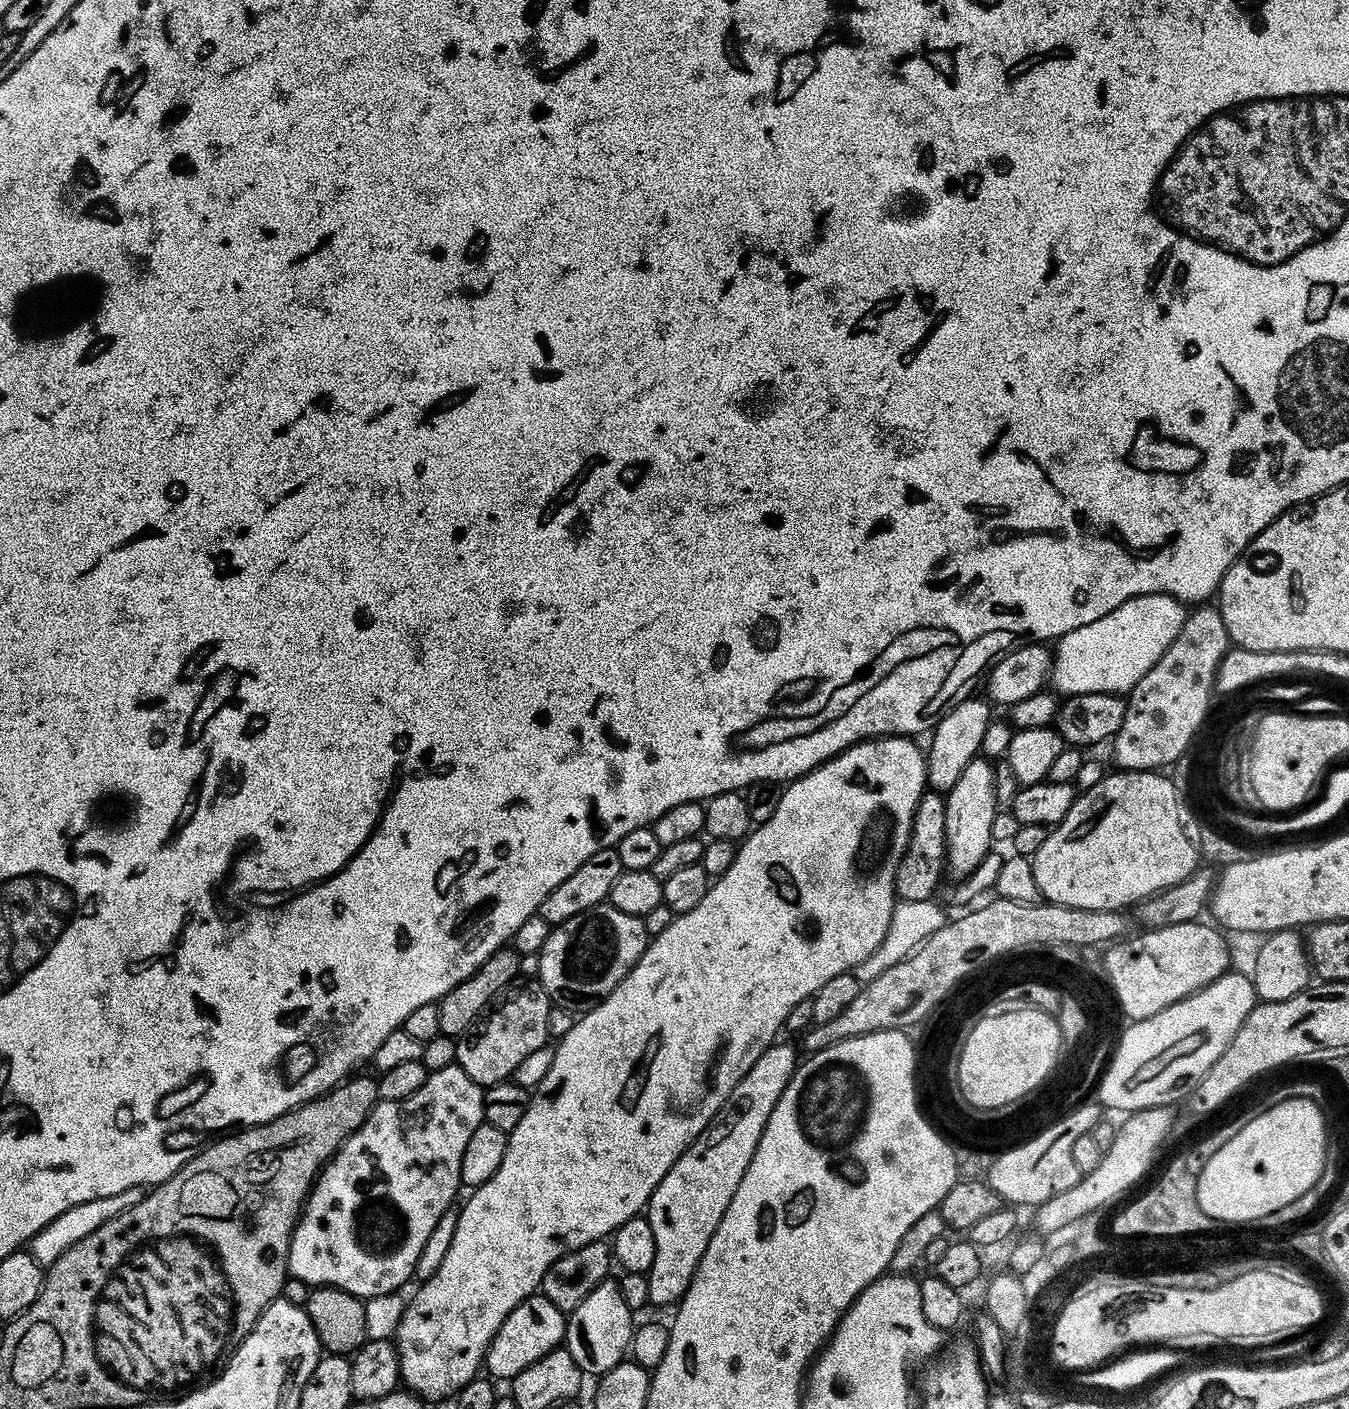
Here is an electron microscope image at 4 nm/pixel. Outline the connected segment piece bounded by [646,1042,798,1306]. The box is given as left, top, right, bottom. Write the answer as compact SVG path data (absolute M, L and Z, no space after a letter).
M772 1042L764 1049L761 1056L750 1064L740 1079L732 1085L732 1093L725 1096L723 1104L716 1109L716 1117L709 1120L706 1127L701 1128L692 1143L679 1153L674 1166L668 1168L667 1174L652 1189L652 1197L646 1201L646 1215L650 1222L650 1230L654 1230L654 1266L646 1273L650 1286L649 1305L675 1305L690 1286L692 1276L698 1270L698 1262L702 1262L702 1254L706 1254L706 1246L710 1246L710 1238L714 1230L718 1230L718 1222L722 1222L722 1214L726 1214L726 1206L730 1206L730 1198L734 1198L734 1190L738 1190L738 1182L742 1182L742 1174L750 1166L750 1158L754 1158L754 1150L758 1150L758 1142L762 1138L762 1130L778 1102L782 1098L782 1090L796 1073L798 1059L796 1048L792 1044L776 1044Z

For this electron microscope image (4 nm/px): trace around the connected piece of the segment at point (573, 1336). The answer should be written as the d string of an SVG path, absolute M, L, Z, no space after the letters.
M615 1279L603 1280L593 1292L574 1310L566 1320L564 1344L570 1358L578 1362L581 1372L592 1378L599 1378L629 1355L634 1323L633 1309L626 1306L622 1290Z

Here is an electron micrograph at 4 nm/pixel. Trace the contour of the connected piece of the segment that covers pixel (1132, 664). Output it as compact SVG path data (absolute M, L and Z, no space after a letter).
M1146 594L1122 602L1110 614L1055 641L1050 684L1061 697L1115 692L1127 694L1166 654L1184 625L1185 605L1166 594Z

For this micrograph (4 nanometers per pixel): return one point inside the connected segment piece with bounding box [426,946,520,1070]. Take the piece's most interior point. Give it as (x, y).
(459, 1007)

